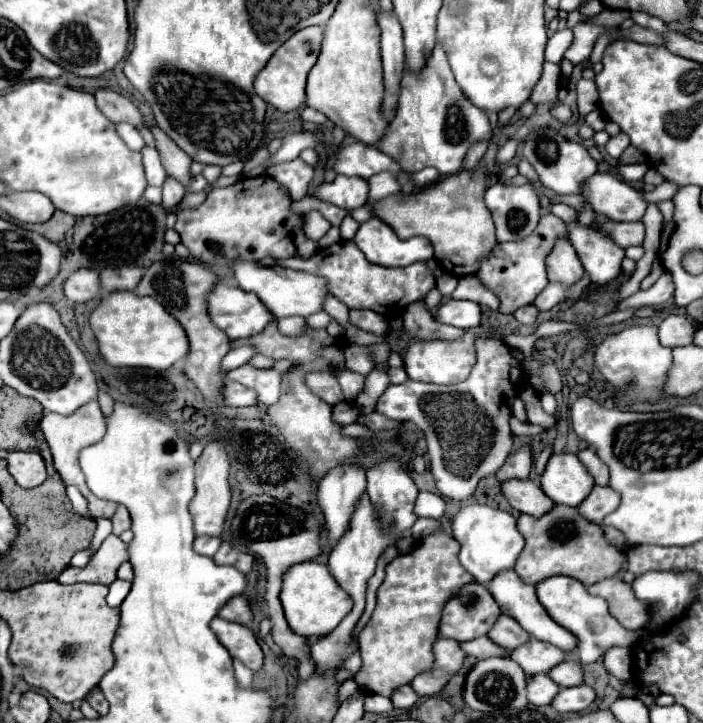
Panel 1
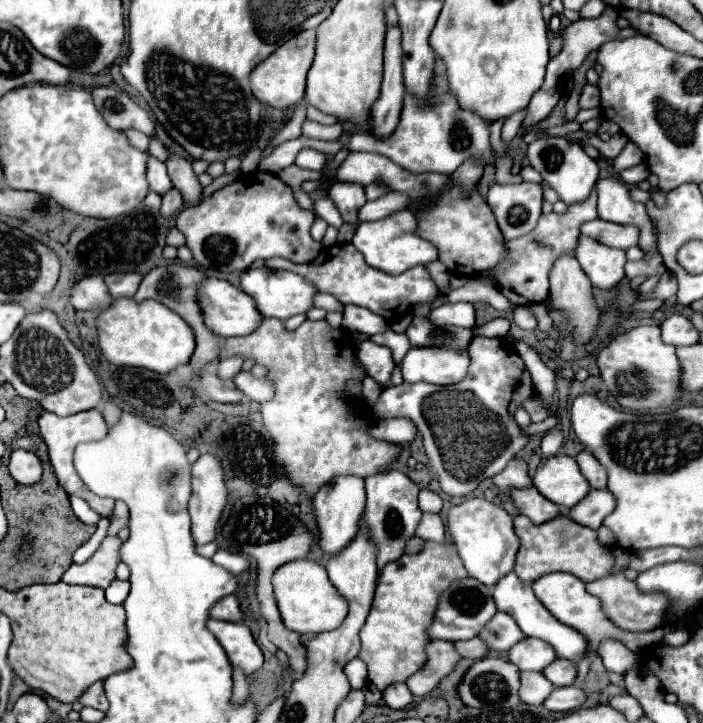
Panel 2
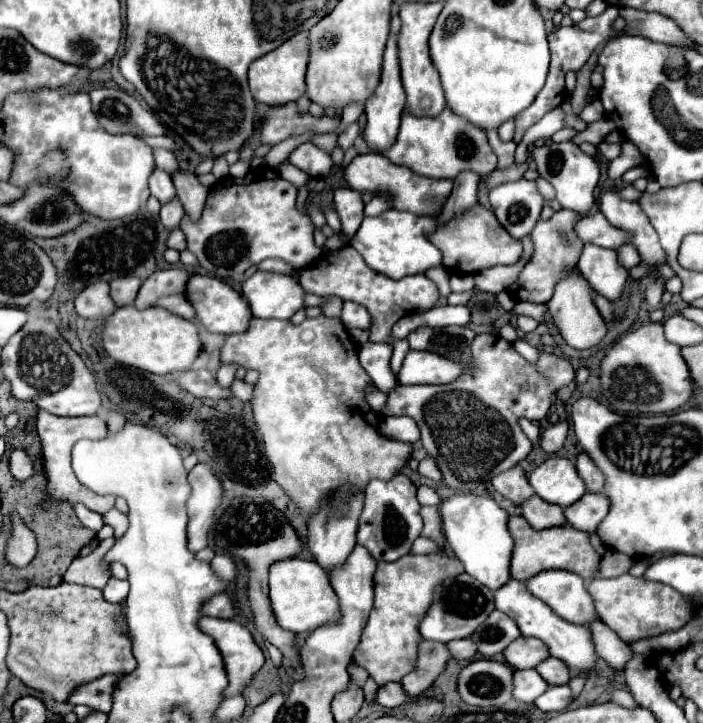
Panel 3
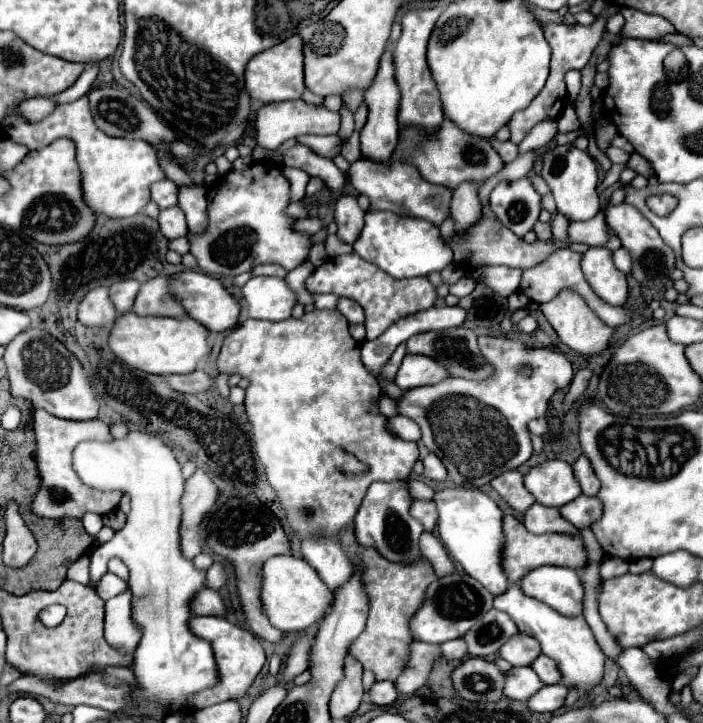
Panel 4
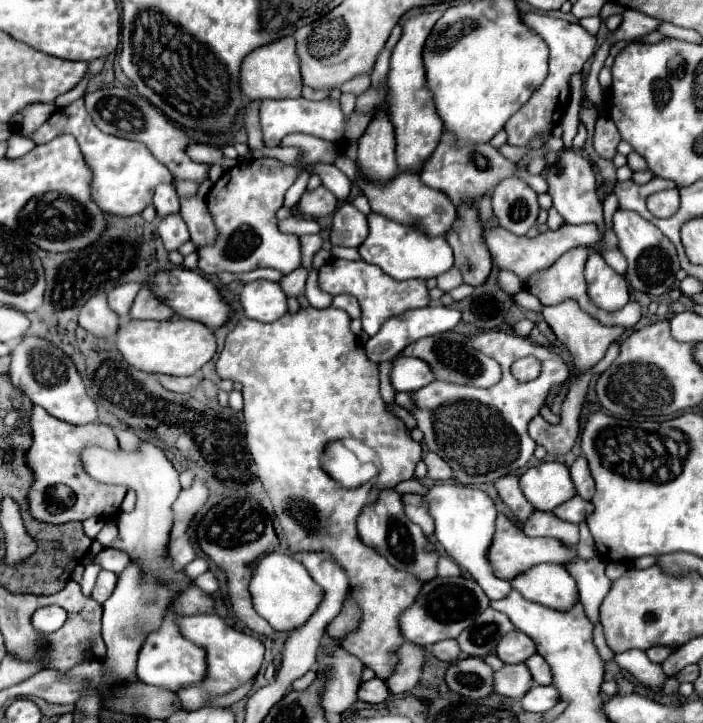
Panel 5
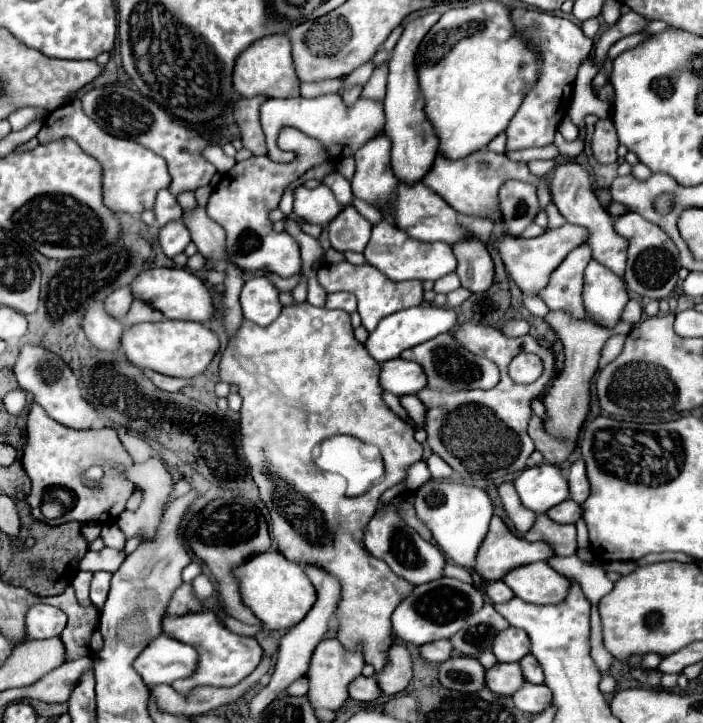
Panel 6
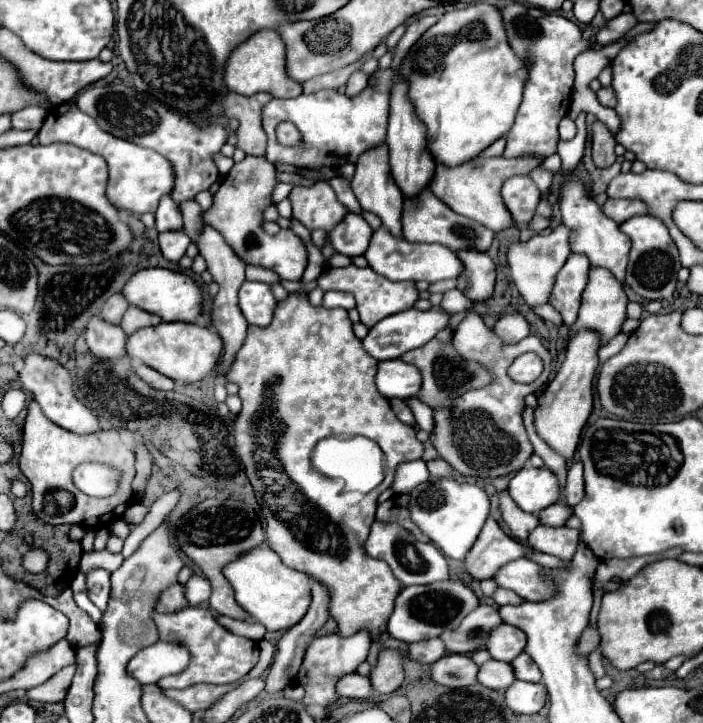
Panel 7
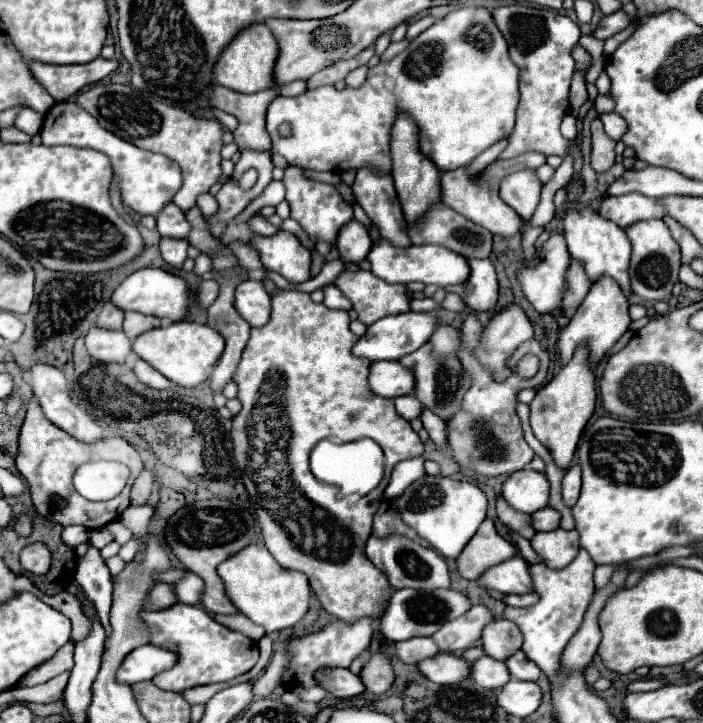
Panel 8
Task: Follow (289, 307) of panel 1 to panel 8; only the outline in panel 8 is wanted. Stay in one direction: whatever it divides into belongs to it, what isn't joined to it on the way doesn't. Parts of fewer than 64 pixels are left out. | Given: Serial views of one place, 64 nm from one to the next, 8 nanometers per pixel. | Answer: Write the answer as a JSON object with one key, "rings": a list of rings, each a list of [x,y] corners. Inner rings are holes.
{"rings":[[[246,280],[234,292],[234,308],[250,326],[264,326],[270,318],[270,294],[260,282]]]}

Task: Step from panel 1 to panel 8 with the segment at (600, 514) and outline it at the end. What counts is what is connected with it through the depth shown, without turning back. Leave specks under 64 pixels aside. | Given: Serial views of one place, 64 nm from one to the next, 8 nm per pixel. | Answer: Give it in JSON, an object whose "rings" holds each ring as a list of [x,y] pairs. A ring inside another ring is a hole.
{"rings":[[[542,508],[530,516],[530,524],[536,532],[554,530],[554,528],[558,528],[558,522],[560,522],[560,514],[554,508]]]}

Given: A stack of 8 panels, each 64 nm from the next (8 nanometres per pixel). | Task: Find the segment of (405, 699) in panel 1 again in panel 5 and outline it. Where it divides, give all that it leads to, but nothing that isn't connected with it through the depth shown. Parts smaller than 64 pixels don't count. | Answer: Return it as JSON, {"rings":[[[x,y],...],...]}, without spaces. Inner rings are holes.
{"rings":[[[380,678],[360,682],[360,686],[358,686],[358,700],[370,702],[370,704],[384,702],[388,696],[390,696],[388,688],[384,686],[384,680],[380,680]]]}

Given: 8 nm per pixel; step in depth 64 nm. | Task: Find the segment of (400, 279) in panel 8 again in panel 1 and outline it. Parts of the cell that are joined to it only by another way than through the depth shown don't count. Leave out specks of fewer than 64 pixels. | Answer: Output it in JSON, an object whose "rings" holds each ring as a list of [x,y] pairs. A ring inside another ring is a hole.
{"rings":[[[380,218],[360,224],[354,242],[364,252],[366,260],[386,268],[406,268],[412,262],[428,262],[434,258],[434,248],[426,238],[398,238],[392,226]]]}

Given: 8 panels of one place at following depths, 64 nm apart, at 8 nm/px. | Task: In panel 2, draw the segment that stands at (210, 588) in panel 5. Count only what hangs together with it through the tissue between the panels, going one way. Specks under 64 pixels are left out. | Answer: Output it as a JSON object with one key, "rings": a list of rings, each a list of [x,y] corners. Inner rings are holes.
{"rings":[[[218,550],[212,556],[212,562],[222,566],[224,570],[228,570],[234,576],[244,572],[246,566],[248,566],[248,558],[244,558],[244,554],[234,554],[234,552],[228,552],[228,550]]]}

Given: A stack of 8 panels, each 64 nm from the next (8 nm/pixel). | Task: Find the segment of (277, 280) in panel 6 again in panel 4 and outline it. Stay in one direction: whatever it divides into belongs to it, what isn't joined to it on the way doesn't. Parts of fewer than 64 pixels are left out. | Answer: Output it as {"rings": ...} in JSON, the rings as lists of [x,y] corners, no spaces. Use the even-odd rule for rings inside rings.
{"rings":[[[306,260],[304,264],[300,264],[298,268],[294,268],[292,272],[286,274],[286,284],[288,284],[288,288],[298,296],[298,302],[300,302],[300,304],[312,304],[312,296],[310,296],[310,292],[304,288],[304,282],[306,282],[306,278],[312,274],[312,270],[314,270],[314,266]]]}

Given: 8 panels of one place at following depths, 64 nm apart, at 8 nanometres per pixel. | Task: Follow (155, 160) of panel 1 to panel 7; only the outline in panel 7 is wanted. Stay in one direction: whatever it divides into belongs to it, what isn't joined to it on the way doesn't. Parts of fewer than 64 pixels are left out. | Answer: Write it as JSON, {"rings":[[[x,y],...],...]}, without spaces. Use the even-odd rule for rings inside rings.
{"rings":[[[170,196],[160,200],[160,206],[158,206],[158,210],[156,210],[156,230],[158,230],[158,232],[184,230],[180,206],[178,206]]]}

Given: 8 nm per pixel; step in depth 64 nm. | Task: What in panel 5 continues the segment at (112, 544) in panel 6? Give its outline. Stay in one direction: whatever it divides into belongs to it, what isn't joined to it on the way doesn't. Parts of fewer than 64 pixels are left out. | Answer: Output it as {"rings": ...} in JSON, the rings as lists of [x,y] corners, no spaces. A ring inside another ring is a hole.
{"rings":[[[104,524],[104,528],[98,532],[96,540],[102,544],[102,546],[110,546],[114,540],[118,538],[118,528],[116,524]]]}

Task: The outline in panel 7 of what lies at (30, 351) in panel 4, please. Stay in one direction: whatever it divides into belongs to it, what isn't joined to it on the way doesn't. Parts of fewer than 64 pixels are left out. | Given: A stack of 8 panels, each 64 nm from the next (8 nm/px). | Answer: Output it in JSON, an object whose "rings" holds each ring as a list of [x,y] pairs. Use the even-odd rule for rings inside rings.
{"rings":[[[28,354],[28,358],[24,360],[24,368],[20,370],[20,382],[26,390],[30,390],[34,394],[34,400],[40,404],[42,412],[58,426],[62,426],[64,430],[70,430],[74,434],[94,434],[100,430],[100,424],[96,420],[96,416],[82,406],[72,390],[72,378],[68,374],[66,368],[62,368],[58,362],[52,362],[40,354]]]}

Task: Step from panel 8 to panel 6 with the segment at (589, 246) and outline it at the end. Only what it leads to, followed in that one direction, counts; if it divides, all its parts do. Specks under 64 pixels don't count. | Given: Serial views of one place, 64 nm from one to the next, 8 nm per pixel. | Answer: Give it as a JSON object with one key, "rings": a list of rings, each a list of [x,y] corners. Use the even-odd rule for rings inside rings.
{"rings":[[[566,162],[566,164],[556,166],[552,182],[550,182],[550,190],[552,190],[552,202],[556,204],[558,212],[566,218],[566,222],[582,226],[582,228],[588,230],[588,238],[582,244],[590,246],[592,258],[596,262],[604,264],[606,268],[610,268],[614,274],[618,274],[622,278],[624,276],[624,268],[626,268],[628,240],[624,240],[624,236],[620,236],[614,230],[612,216],[600,206],[598,198],[594,196],[592,182],[590,182],[590,176],[588,176],[586,168],[580,166],[578,162]]]}

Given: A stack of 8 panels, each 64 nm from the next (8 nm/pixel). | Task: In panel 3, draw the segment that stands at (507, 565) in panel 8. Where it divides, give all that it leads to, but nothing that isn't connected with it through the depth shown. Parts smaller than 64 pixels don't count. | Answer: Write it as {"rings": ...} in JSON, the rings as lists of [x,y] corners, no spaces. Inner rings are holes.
{"rings":[[[542,570],[526,580],[530,594],[546,602],[560,618],[588,626],[596,618],[584,580],[568,570]]]}

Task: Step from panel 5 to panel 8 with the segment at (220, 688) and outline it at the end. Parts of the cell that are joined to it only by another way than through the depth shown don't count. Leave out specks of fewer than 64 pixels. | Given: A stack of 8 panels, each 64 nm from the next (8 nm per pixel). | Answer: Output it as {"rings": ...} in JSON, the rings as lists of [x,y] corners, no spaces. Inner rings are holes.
{"rings":[[[172,604],[166,610],[140,612],[140,620],[148,626],[150,644],[176,654],[176,664],[154,676],[154,684],[162,690],[182,692],[194,686],[226,682],[248,672],[258,662],[258,644],[230,628],[218,624],[204,608],[190,604]]]}

